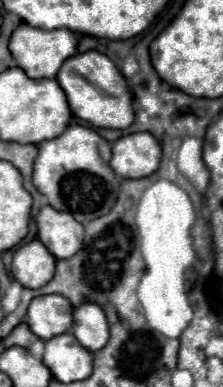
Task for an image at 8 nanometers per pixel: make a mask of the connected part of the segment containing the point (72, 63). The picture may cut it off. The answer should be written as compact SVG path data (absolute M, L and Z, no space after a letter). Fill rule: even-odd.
M88 50L84 54L74 54L62 64L56 80L60 82L62 90L66 92L70 110L76 118L88 122L94 128L124 130L132 124L134 110L132 110L132 96L128 92L126 78L112 64L112 60L108 56L104 56L96 50Z

